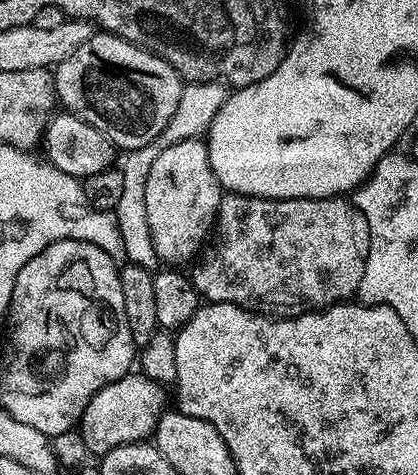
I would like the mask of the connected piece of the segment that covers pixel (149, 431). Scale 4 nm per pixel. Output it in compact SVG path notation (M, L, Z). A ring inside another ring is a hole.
M131 373L120 377L120 381L112 381L112 385L104 385L104 389L88 401L88 409L84 409L82 414L80 432L87 452L91 456L101 457L120 445L149 440L167 410L166 391L163 384L141 373Z

